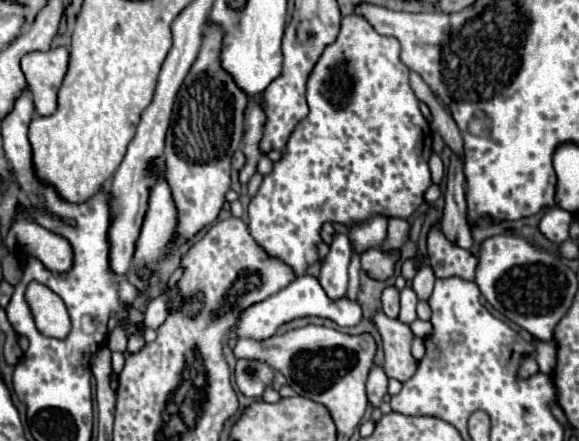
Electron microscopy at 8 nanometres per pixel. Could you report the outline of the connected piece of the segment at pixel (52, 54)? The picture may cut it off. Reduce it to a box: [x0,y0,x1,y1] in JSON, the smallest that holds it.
[22,46,68,116]

